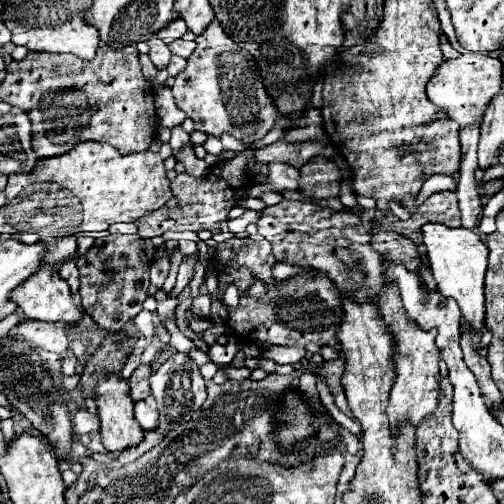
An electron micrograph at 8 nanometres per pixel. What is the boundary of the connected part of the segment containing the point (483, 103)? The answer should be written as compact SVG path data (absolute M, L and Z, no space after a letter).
M465 51L455 59L445 59L431 81L427 83L427 97L437 107L445 109L449 119L459 125L467 125L483 119L483 111L487 109L491 97L501 89L501 61L491 57L489 53L471 53Z

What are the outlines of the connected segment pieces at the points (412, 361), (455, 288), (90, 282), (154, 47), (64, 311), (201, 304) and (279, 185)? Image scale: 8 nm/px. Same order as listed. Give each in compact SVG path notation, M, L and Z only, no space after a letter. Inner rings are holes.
M385 285L383 293L379 293L379 309L383 319L387 321L391 333L397 339L397 353L395 353L395 371L397 379L391 389L387 415L391 421L391 429L397 431L401 421L409 421L411 425L419 425L423 417L435 411L437 407L437 391L439 391L439 361L441 353L435 345L435 331L423 331L415 321L405 317L403 303L399 301L399 289L395 285Z
M425 223L421 227L423 243L427 247L429 267L439 293L451 297L461 307L463 319L473 331L485 329L485 299L483 299L483 279L487 271L487 245L479 239L477 231L465 227L447 227L443 223Z
M135 235L127 237L111 237L111 243L97 239L95 245L77 259L77 267L81 273L81 303L83 311L109 333L119 331L127 321L131 321L147 299L149 287L149 265L153 263L153 243L151 239L139 239ZM105 257L105 261L103 261ZM145 261L145 263L143 263Z
M151 37L149 39L149 45L151 45L151 51L149 51L149 57L153 61L153 65L157 69L165 69L169 65L169 59L171 59L171 51L167 49L167 45L159 39L159 37Z
M43 265L35 277L27 277L23 285L11 291L11 299L23 309L27 319L77 323L83 313L73 303L69 285L49 265Z
M199 295L195 301L193 301L193 305L191 305L191 309L199 315L199 317L203 317L203 319L209 319L209 315L211 315L211 301L209 301L209 297L205 295Z
M271 163L269 165L269 181L267 185L261 185L263 189L293 189L297 191L297 181L299 181L299 171L289 165L289 163Z

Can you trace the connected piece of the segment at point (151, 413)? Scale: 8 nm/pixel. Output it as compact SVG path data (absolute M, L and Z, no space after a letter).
M149 395L147 399L135 403L135 419L145 431L155 429L157 417L159 417L159 413L157 413L157 405L155 405L155 397Z

